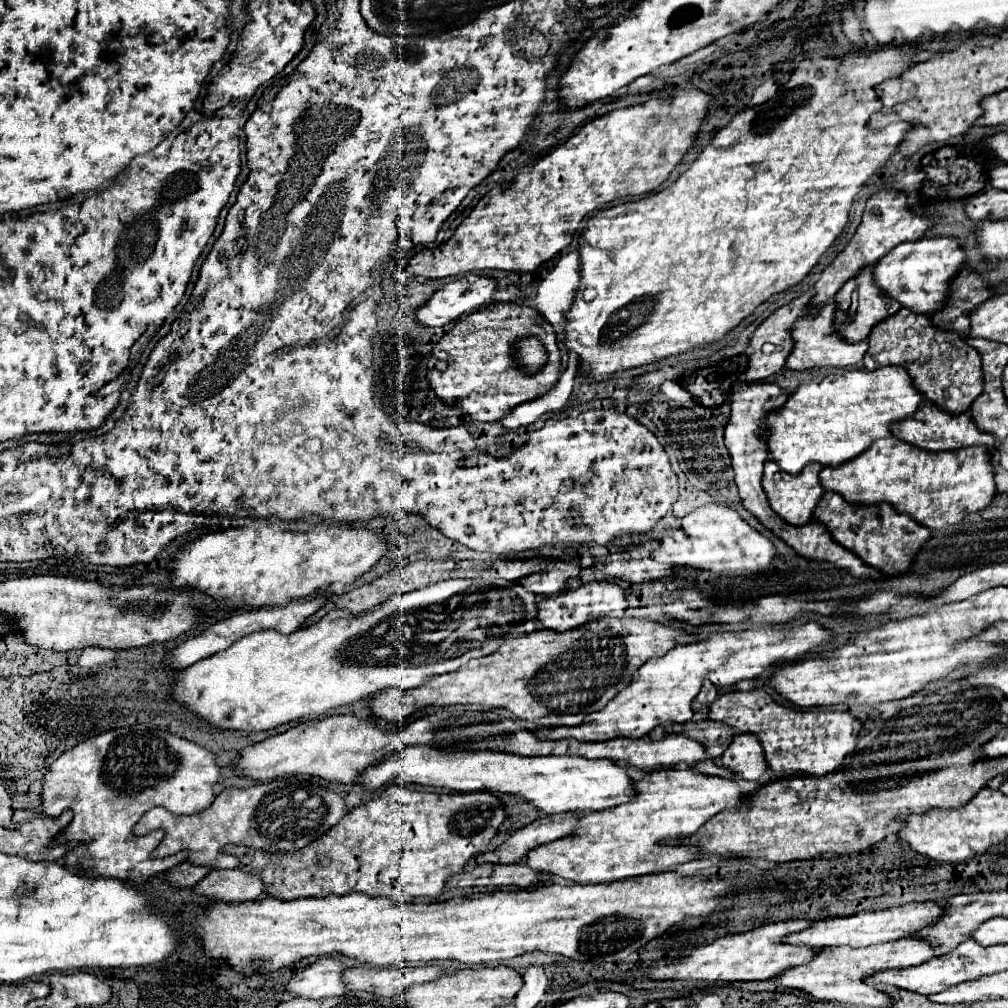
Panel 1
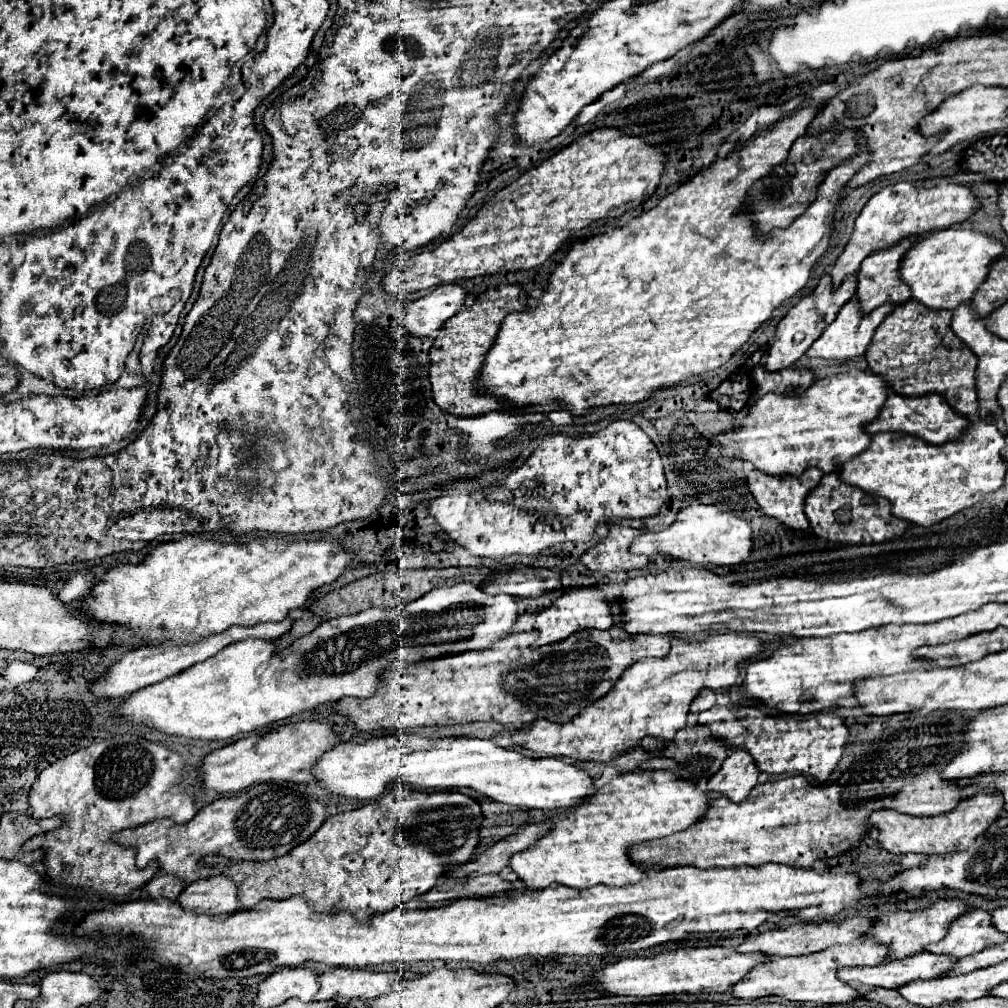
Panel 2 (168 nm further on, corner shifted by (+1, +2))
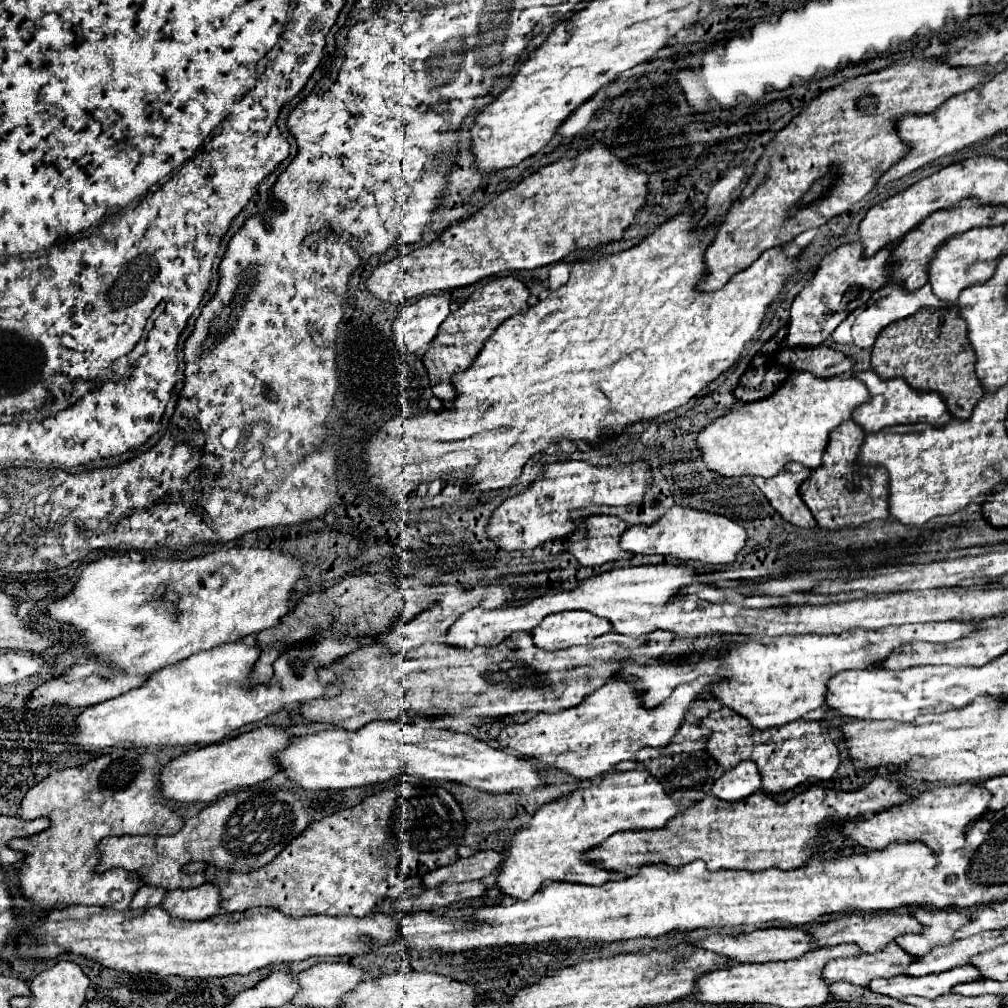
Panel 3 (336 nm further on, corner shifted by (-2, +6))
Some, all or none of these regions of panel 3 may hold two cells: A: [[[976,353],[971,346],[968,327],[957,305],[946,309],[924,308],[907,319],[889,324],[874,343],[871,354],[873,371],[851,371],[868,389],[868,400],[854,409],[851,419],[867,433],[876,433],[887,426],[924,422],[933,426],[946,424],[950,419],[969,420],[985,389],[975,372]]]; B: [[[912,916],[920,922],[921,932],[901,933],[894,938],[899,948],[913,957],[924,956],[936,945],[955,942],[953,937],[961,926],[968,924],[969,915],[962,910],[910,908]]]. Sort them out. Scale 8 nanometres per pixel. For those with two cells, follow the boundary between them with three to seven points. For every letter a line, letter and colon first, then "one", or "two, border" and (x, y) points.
A: two, border (873, 370), (884, 378), (901, 377), (917, 391), (935, 392), (943, 400), (952, 417)
B: one

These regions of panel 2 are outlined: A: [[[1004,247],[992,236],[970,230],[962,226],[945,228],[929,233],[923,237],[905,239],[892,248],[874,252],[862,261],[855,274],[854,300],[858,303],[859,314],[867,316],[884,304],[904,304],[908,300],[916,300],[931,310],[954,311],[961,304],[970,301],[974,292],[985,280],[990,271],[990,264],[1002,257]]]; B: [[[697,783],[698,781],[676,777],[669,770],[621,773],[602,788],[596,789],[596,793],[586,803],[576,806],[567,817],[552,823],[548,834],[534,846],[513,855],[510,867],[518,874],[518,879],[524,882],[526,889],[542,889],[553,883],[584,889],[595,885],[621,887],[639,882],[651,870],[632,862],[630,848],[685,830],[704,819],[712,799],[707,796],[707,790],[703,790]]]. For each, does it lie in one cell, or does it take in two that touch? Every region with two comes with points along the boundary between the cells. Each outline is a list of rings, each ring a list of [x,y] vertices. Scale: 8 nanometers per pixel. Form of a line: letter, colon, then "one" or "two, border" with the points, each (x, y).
A: two, border (917, 238), (900, 258), (897, 270), (900, 279), (909, 288), (912, 299)
B: one

